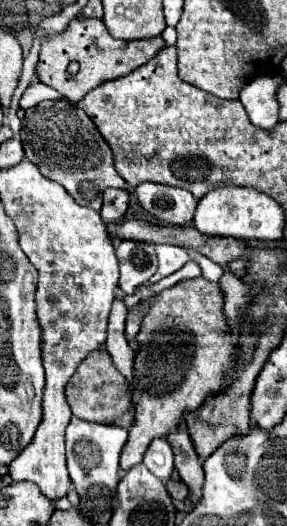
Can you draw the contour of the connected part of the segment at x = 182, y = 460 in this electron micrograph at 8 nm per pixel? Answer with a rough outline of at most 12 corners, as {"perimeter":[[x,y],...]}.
{"perimeter":[[180,428],[166,440],[176,470],[192,502],[200,502],[204,472],[188,432]]}

